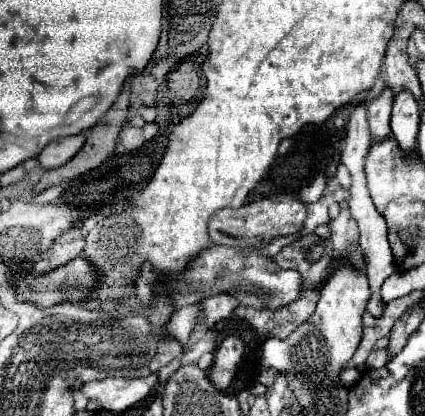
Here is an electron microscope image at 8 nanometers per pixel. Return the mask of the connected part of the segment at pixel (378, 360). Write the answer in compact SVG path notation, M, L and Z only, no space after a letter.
M380 349L380 351L374 351L374 353L370 353L368 355L368 359L366 359L366 365L370 369L378 369L384 367L386 363L388 363L388 355L386 355L386 349Z

